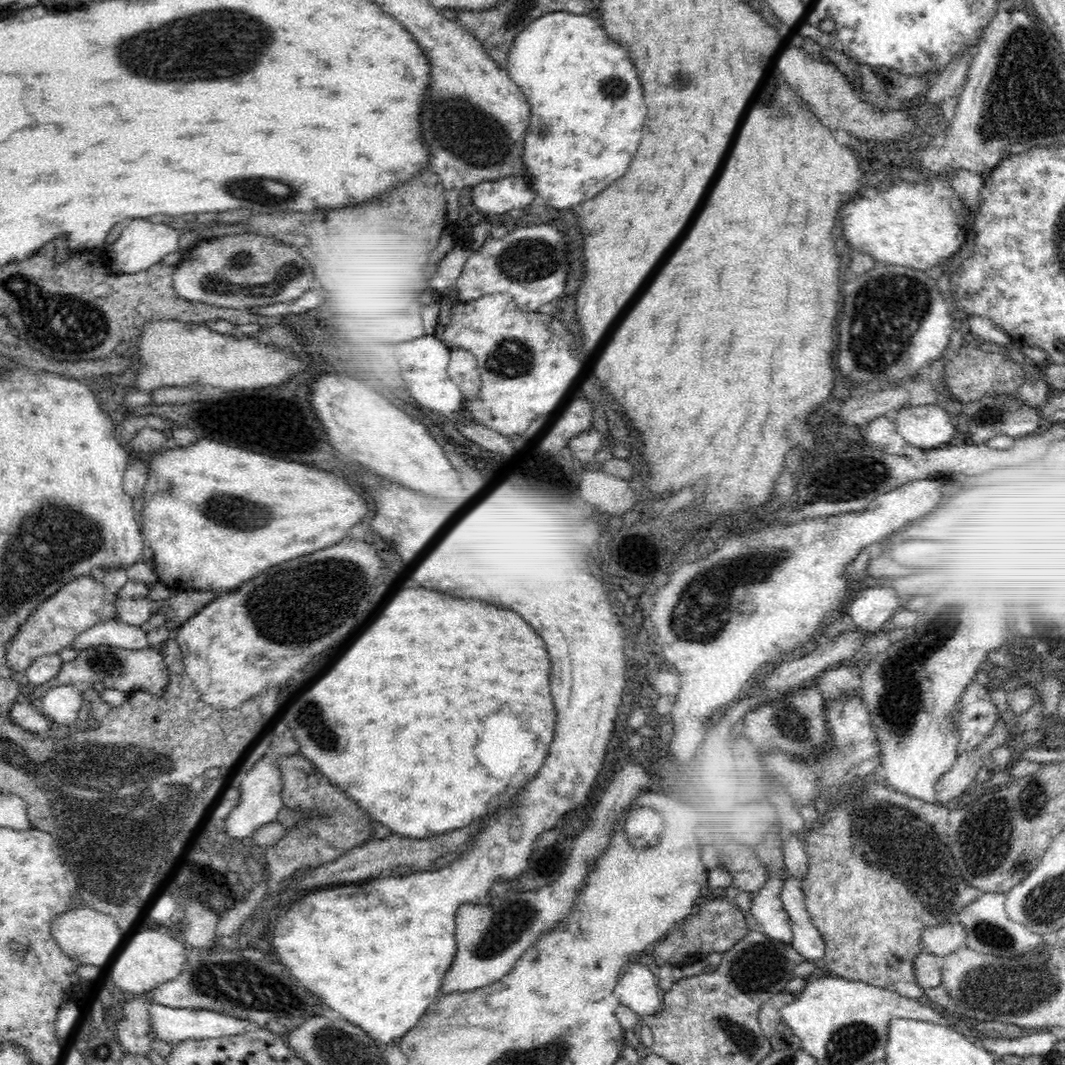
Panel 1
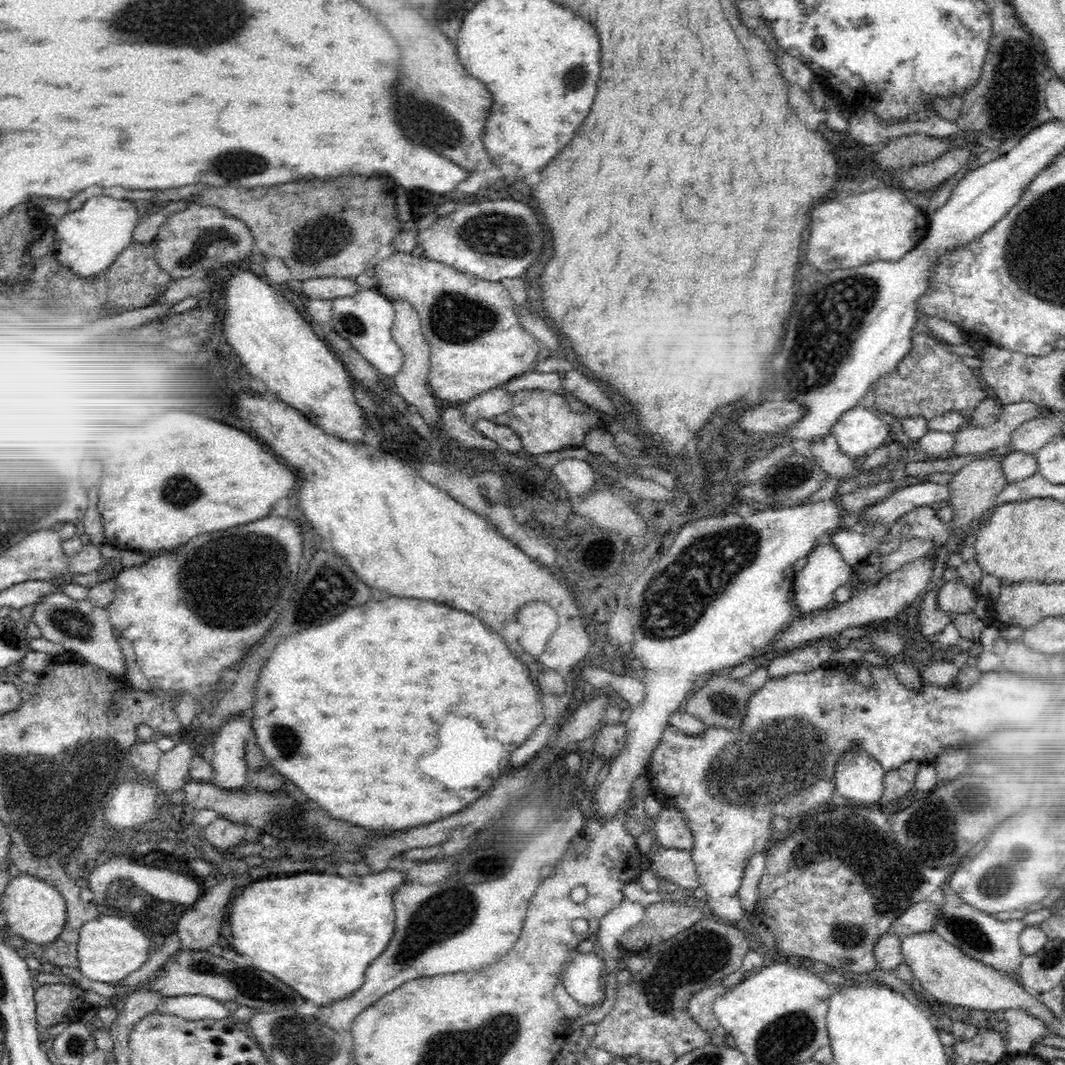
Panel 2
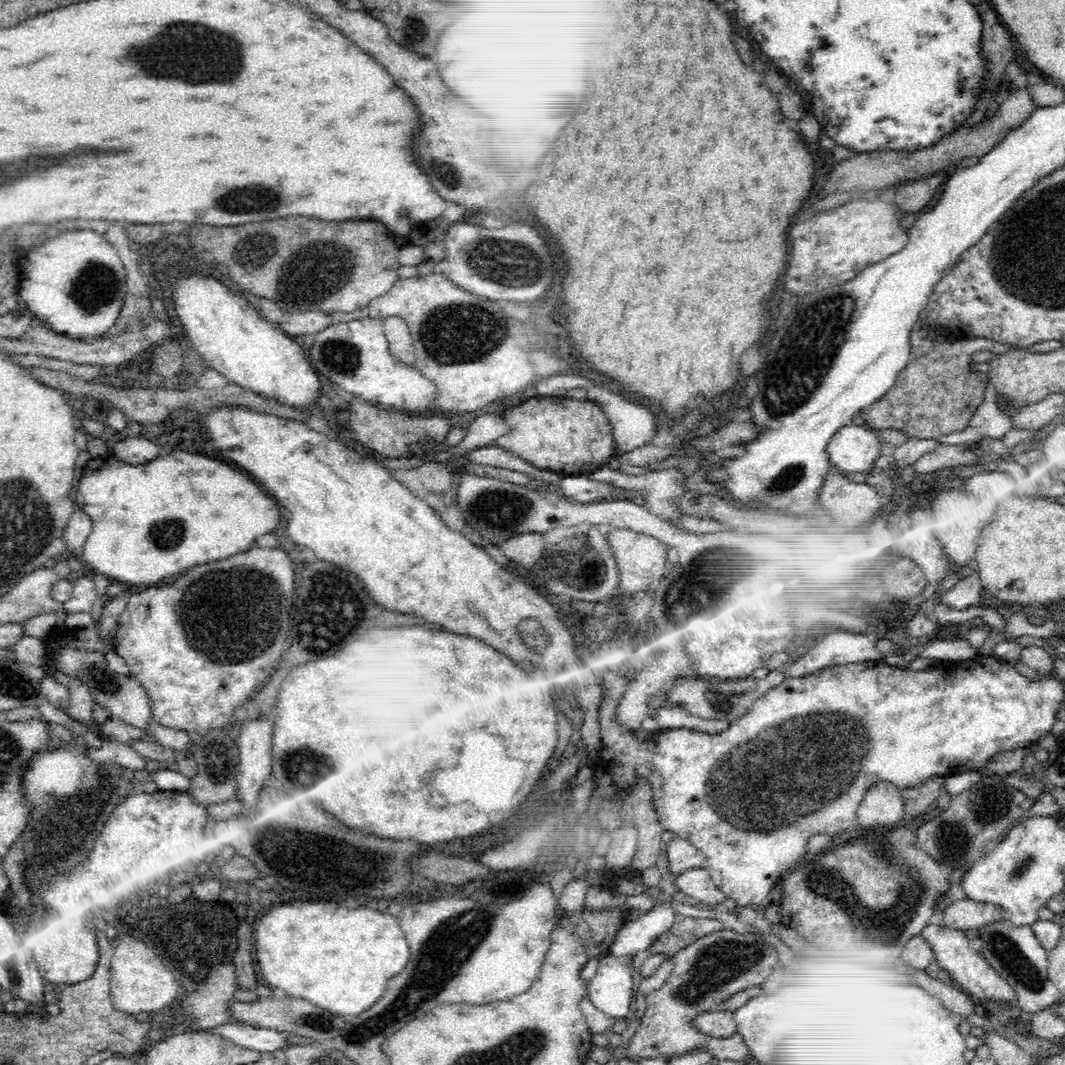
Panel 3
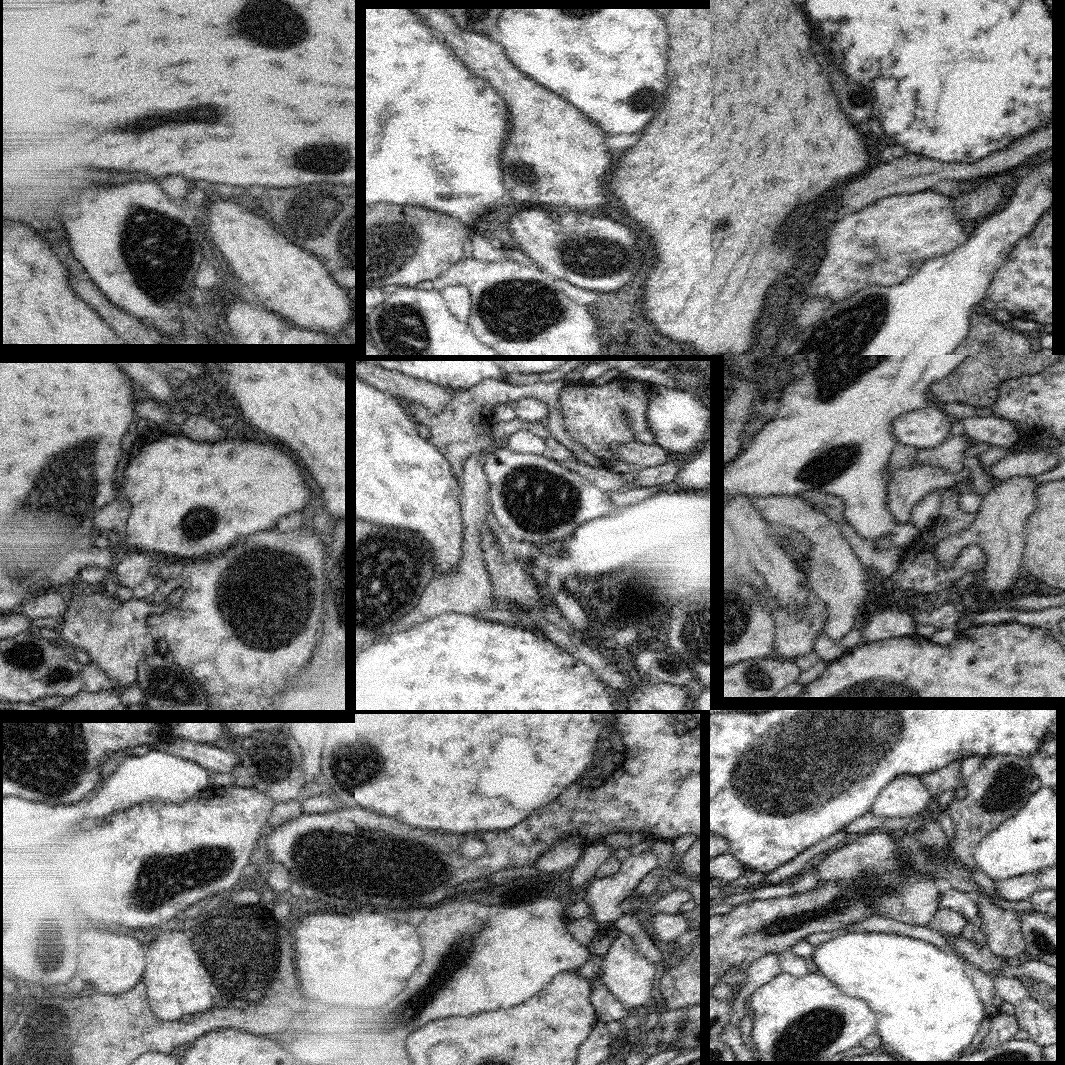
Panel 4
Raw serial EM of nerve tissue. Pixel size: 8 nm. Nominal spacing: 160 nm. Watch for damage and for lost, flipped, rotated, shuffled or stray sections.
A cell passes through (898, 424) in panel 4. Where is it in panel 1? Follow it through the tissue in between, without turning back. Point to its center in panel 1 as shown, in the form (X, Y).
(926, 427)

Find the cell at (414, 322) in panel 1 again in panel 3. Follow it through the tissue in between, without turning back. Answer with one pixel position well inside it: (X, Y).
(293, 324)

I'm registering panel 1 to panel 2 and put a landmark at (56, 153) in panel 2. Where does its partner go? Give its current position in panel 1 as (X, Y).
(94, 179)

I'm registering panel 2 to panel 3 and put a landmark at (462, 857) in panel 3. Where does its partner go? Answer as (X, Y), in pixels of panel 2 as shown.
(442, 836)

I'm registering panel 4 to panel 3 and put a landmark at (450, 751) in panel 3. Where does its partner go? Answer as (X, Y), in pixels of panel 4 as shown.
(472, 753)

